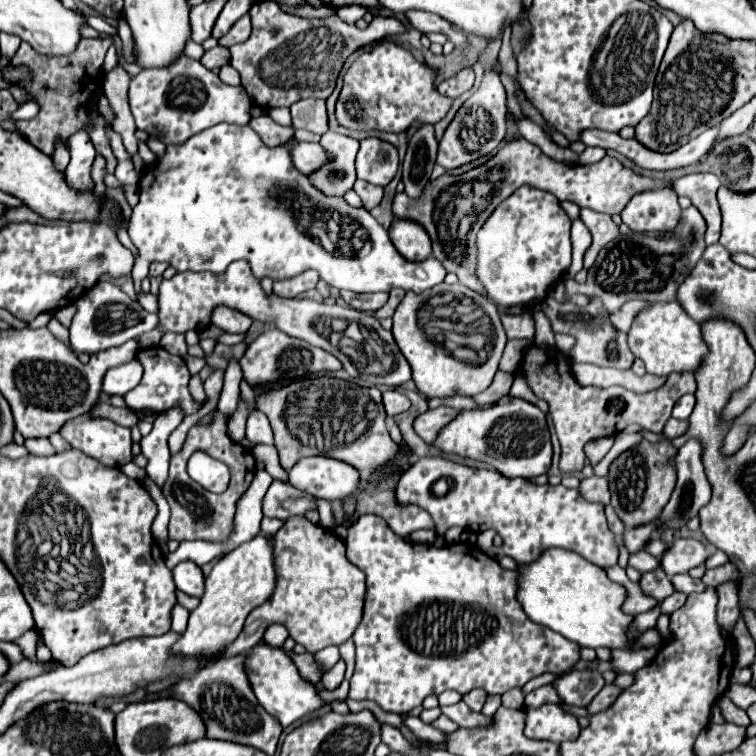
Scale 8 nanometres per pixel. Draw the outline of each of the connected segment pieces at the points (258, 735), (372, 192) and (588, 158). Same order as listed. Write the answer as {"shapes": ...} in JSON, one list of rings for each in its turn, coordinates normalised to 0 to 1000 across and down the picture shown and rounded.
{"shapes":[[[[323,865],[296,870],[288,878],[278,878],[278,884],[265,884],[254,897],[238,899],[235,905],[220,910],[220,915],[225,923],[243,926],[265,944],[272,960],[272,976],[304,979],[347,992],[347,971],[373,971],[373,960],[341,931],[323,886],[323,876]]],[[[471,238],[468,251],[474,254],[474,259],[476,259],[476,265],[479,265],[479,272],[481,272],[484,278],[492,278],[495,272],[500,272],[503,265],[505,265],[505,257],[508,257],[508,251],[500,249],[497,243],[481,243],[479,238]]],[[[775,196],[767,206],[765,206],[765,212],[767,212],[767,217],[786,217],[786,214],[794,214],[796,209],[802,206],[802,198],[799,196]]]]}

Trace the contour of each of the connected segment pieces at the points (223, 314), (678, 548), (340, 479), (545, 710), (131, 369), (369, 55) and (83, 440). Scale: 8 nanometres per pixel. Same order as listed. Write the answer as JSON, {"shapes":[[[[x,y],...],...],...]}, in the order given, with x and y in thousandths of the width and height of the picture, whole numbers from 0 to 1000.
{"shapes":[[[[299,405],[283,407],[278,423],[283,431],[294,434],[296,439],[328,439],[328,434],[333,429],[331,418],[325,418],[320,413],[310,413],[307,407],[299,407]]],[[[918,712],[910,714],[894,714],[889,722],[884,722],[884,728],[878,730],[878,735],[873,738],[873,751],[884,759],[899,759],[899,757],[910,757],[913,751],[931,746],[931,741],[937,738],[937,730],[931,725],[931,720],[926,720]]],[[[413,603],[389,614],[389,619],[381,624],[381,638],[399,651],[442,664],[471,651],[476,624],[452,608]]],[[[720,931],[709,939],[696,939],[696,963],[693,971],[709,979],[728,979],[741,984],[746,979],[757,979],[767,971],[767,960],[762,947],[746,942],[735,931]]],[[[175,476],[156,487],[146,487],[138,497],[138,519],[161,524],[169,516],[175,516],[185,505],[185,500],[188,500],[188,484],[183,481],[183,476]]],[[[500,56],[481,69],[458,95],[455,116],[444,135],[444,156],[468,172],[500,169],[511,175],[540,172],[550,159],[577,164],[590,153],[598,132],[574,119],[574,95],[556,85],[537,63],[521,56]]],[[[114,545],[90,556],[79,566],[79,574],[95,587],[95,593],[106,593],[138,616],[161,619],[175,608],[172,566],[156,563],[143,553],[127,553]]]]}

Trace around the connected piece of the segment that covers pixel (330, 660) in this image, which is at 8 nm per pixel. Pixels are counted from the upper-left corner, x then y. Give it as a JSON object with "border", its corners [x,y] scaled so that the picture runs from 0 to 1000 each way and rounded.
{"border":[[[434,854],[429,860],[421,860],[413,868],[415,868],[415,873],[418,873],[418,878],[421,878],[421,884],[423,884],[426,892],[431,886],[437,886],[450,873],[450,865],[447,865],[447,857],[444,854]]]}

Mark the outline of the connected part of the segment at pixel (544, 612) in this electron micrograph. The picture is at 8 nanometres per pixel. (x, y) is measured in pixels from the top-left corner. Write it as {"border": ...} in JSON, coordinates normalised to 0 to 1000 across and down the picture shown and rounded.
{"border":[[[728,725],[709,746],[688,749],[685,796],[698,817],[714,828],[722,828],[746,844],[765,849],[772,857],[807,857],[807,860],[847,860],[870,857],[876,839],[868,831],[852,833],[844,844],[831,844],[831,831],[839,817],[823,810],[828,778],[810,770],[796,751],[770,741],[762,730]]]}

